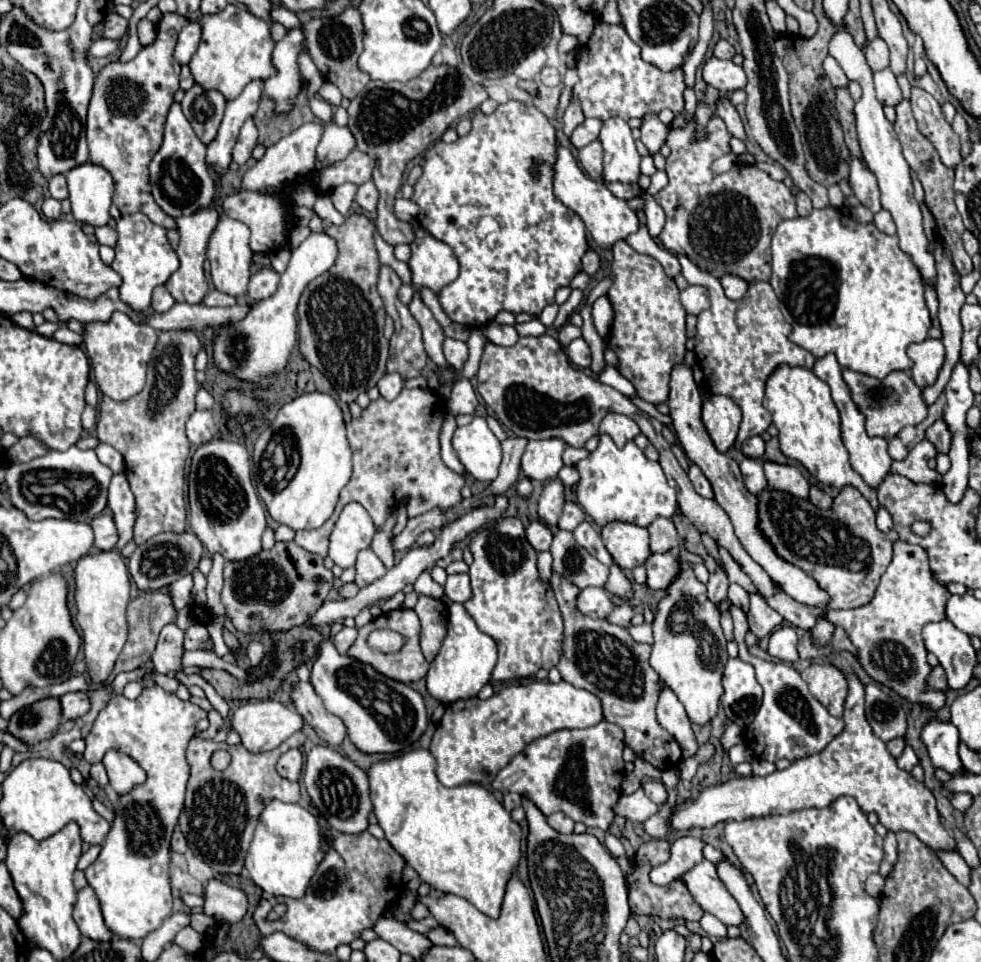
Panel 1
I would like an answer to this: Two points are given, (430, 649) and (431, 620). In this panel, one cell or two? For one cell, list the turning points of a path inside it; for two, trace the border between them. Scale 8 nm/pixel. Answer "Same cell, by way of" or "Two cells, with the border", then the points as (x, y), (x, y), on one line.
Same cell, by way of (429, 635)

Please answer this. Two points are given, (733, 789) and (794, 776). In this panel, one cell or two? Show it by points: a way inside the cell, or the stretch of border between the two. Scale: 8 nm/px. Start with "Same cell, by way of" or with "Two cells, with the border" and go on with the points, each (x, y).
Same cell, by way of (754, 789)

